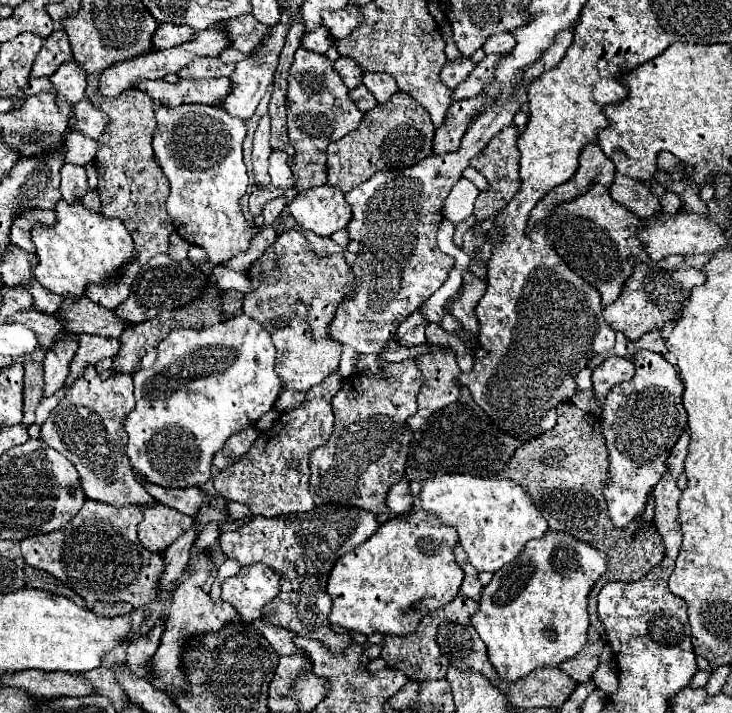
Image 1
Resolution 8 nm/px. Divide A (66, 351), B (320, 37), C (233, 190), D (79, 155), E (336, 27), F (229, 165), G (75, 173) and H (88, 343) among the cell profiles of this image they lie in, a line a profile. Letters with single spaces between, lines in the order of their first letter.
A
B
C F
D
E
G
H

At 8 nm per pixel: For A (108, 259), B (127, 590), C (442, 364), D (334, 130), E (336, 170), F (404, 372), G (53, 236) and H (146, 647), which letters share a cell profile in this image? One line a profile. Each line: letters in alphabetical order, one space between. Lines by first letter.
A G
B
C
D
E
F
H

